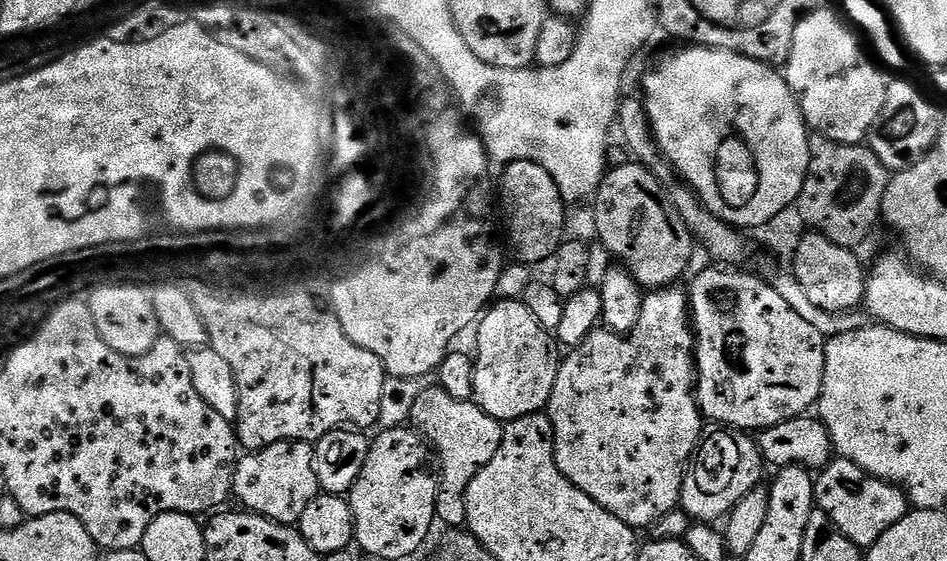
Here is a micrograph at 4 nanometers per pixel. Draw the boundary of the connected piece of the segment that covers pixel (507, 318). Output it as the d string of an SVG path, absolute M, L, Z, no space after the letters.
M497 299L481 315L475 332L472 395L476 405L501 422L547 409L556 381L558 355L552 349L554 340L549 329L541 326L538 318L530 314L523 299Z

